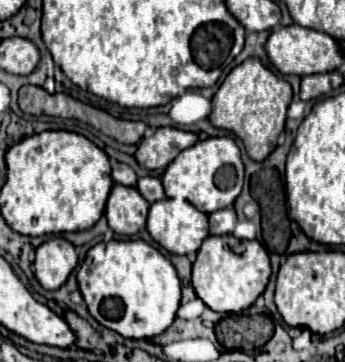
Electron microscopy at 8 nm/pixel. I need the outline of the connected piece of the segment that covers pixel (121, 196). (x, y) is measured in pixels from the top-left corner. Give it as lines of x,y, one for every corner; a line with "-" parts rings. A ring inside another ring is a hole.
114,185
106,201
106,219
118,235
134,235
146,225
150,203
134,187

